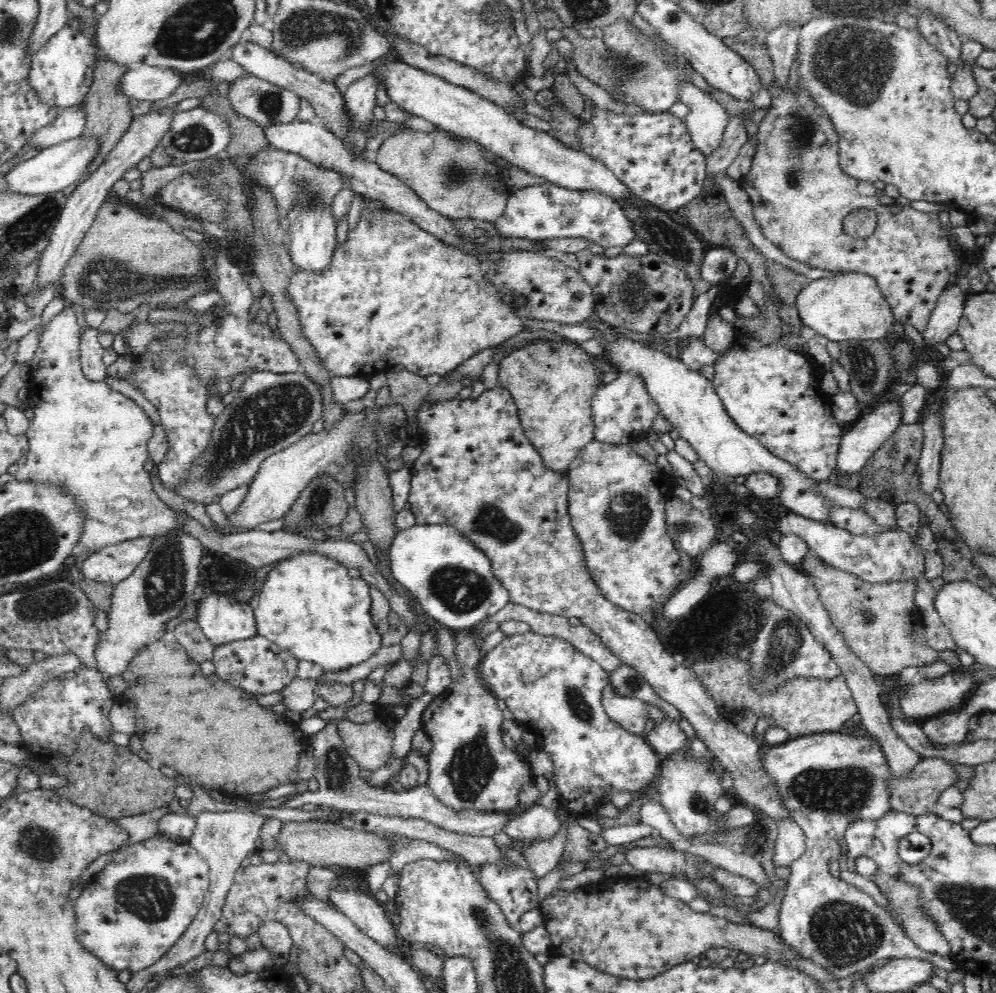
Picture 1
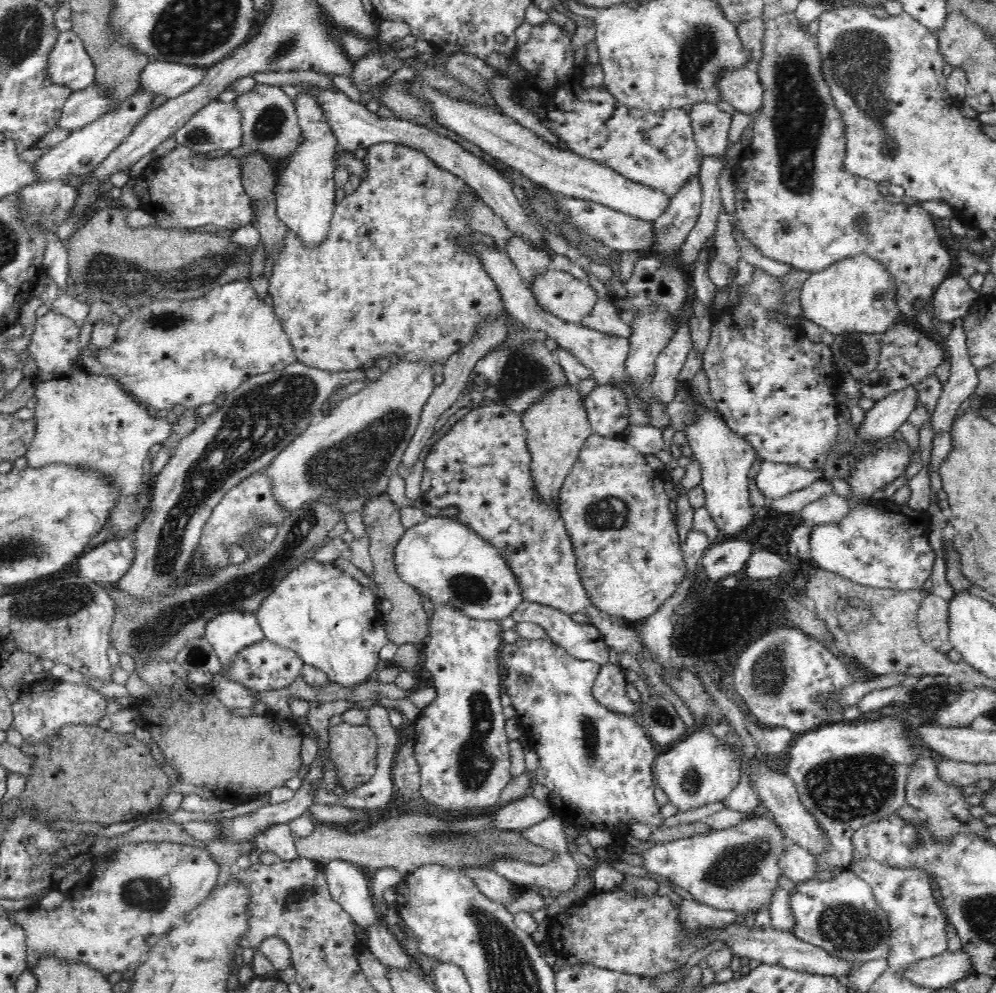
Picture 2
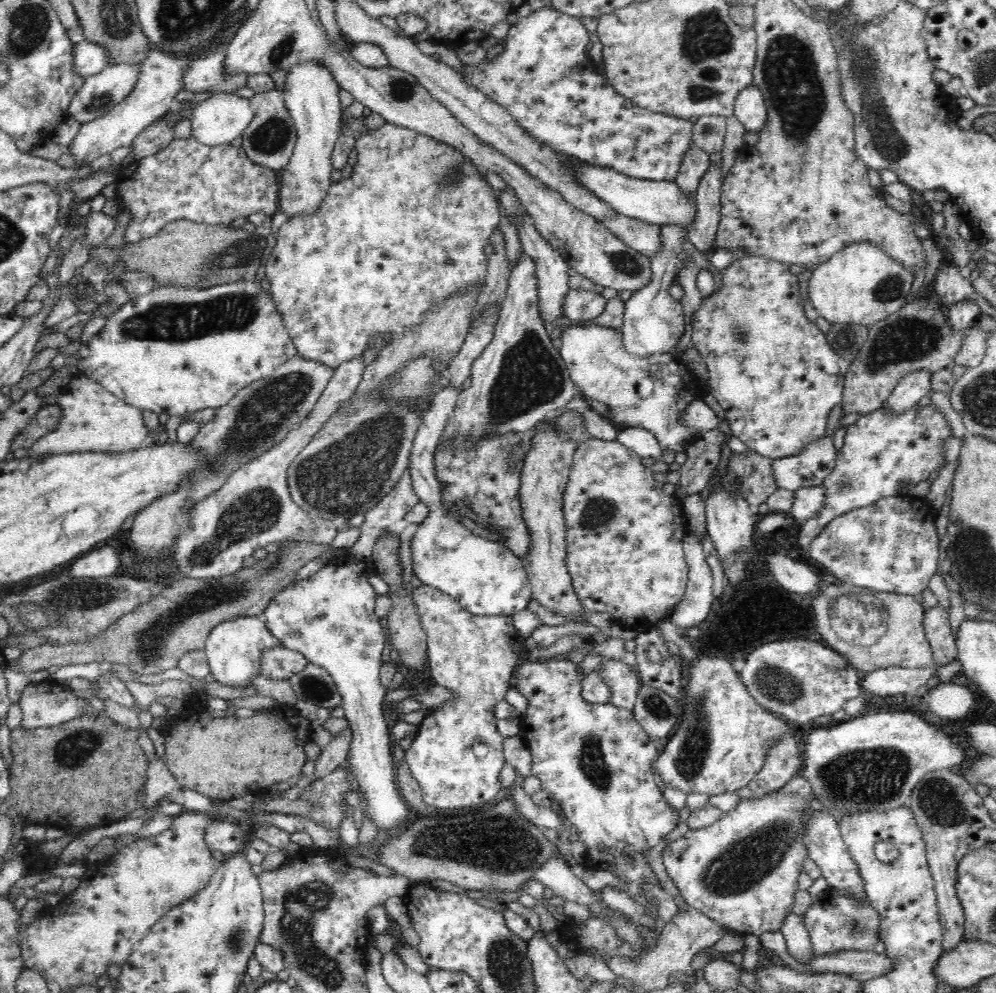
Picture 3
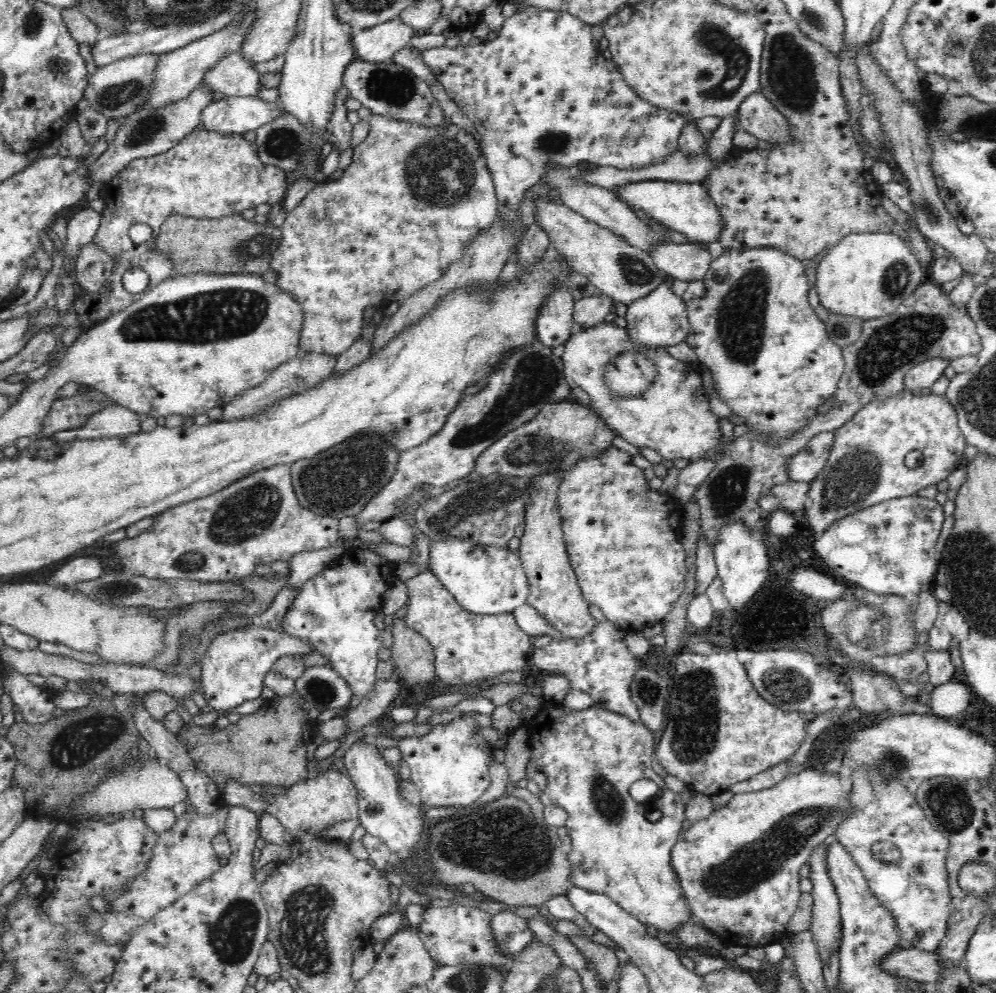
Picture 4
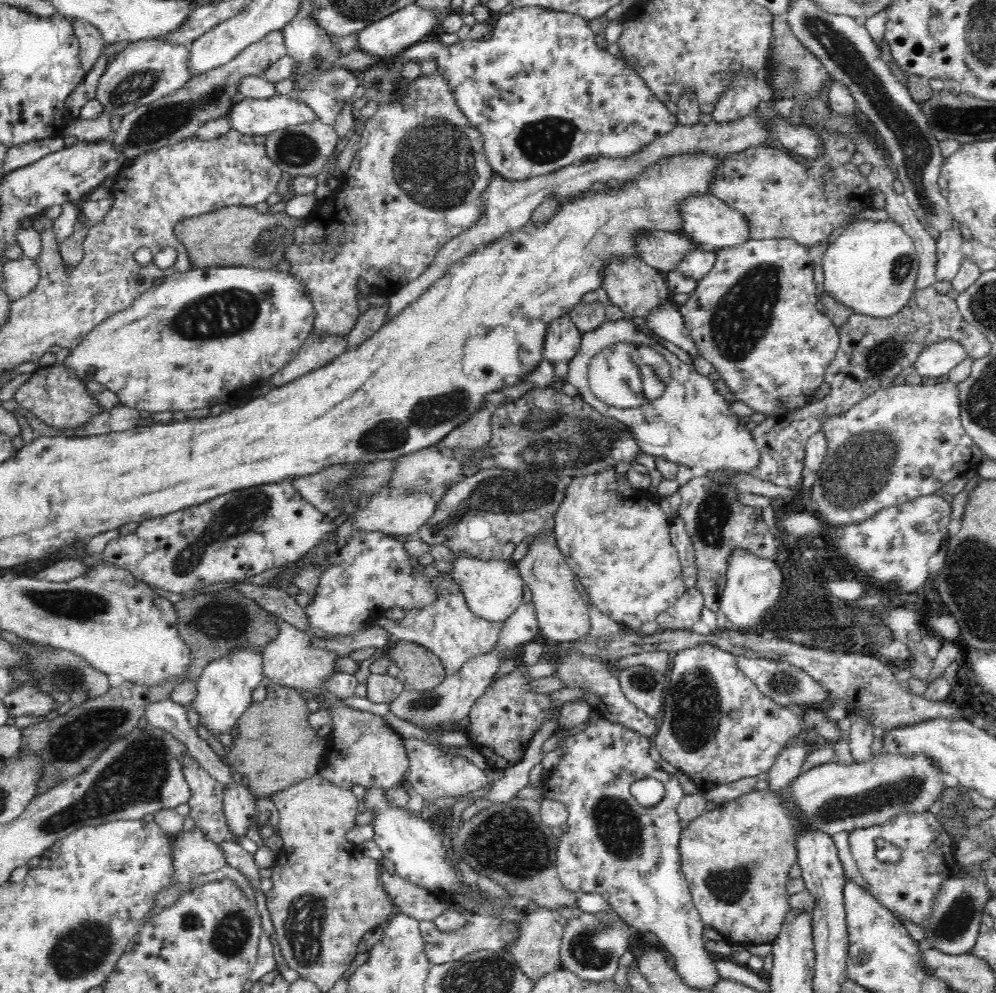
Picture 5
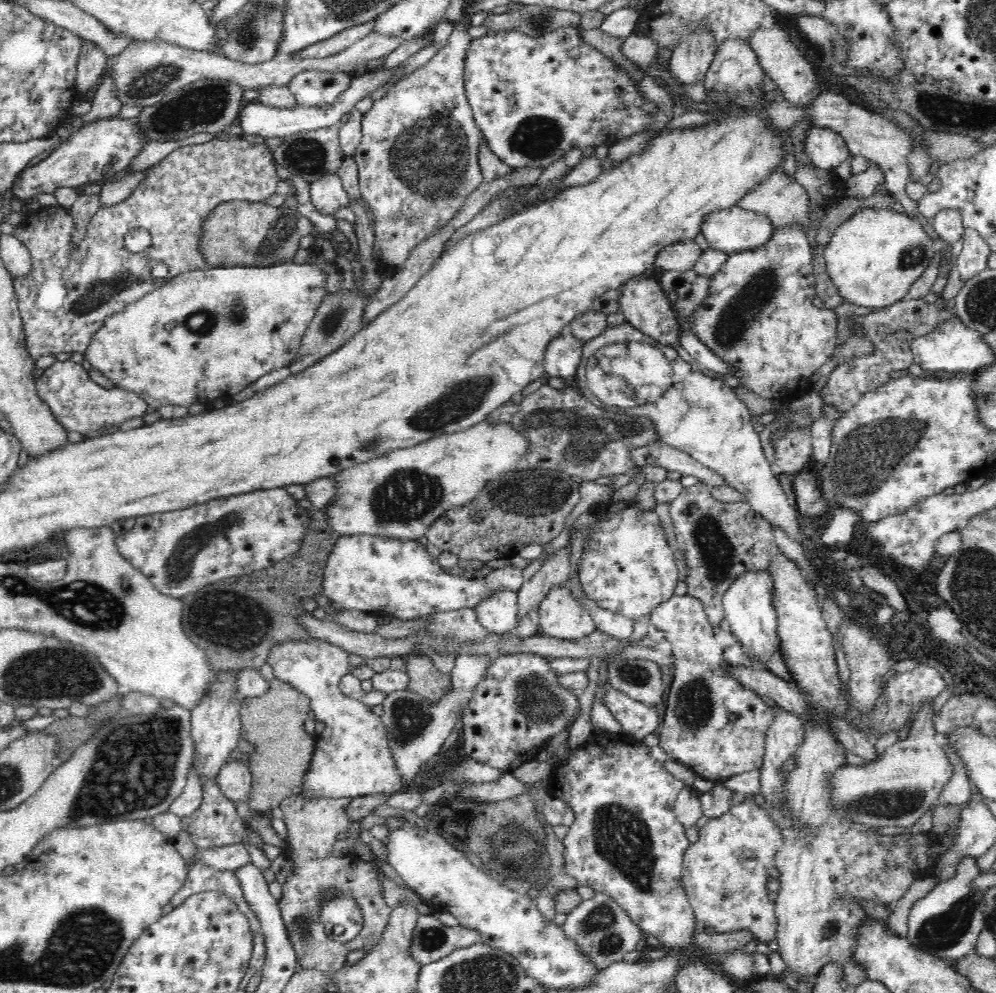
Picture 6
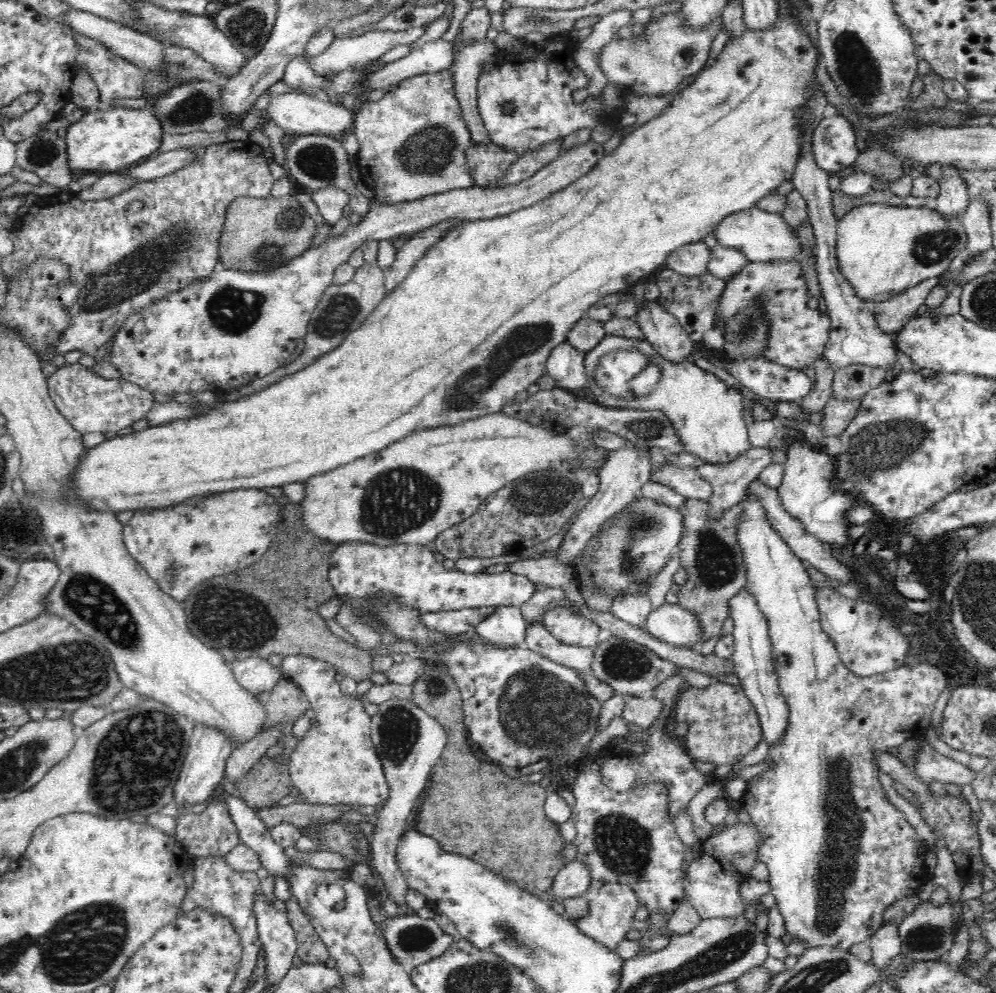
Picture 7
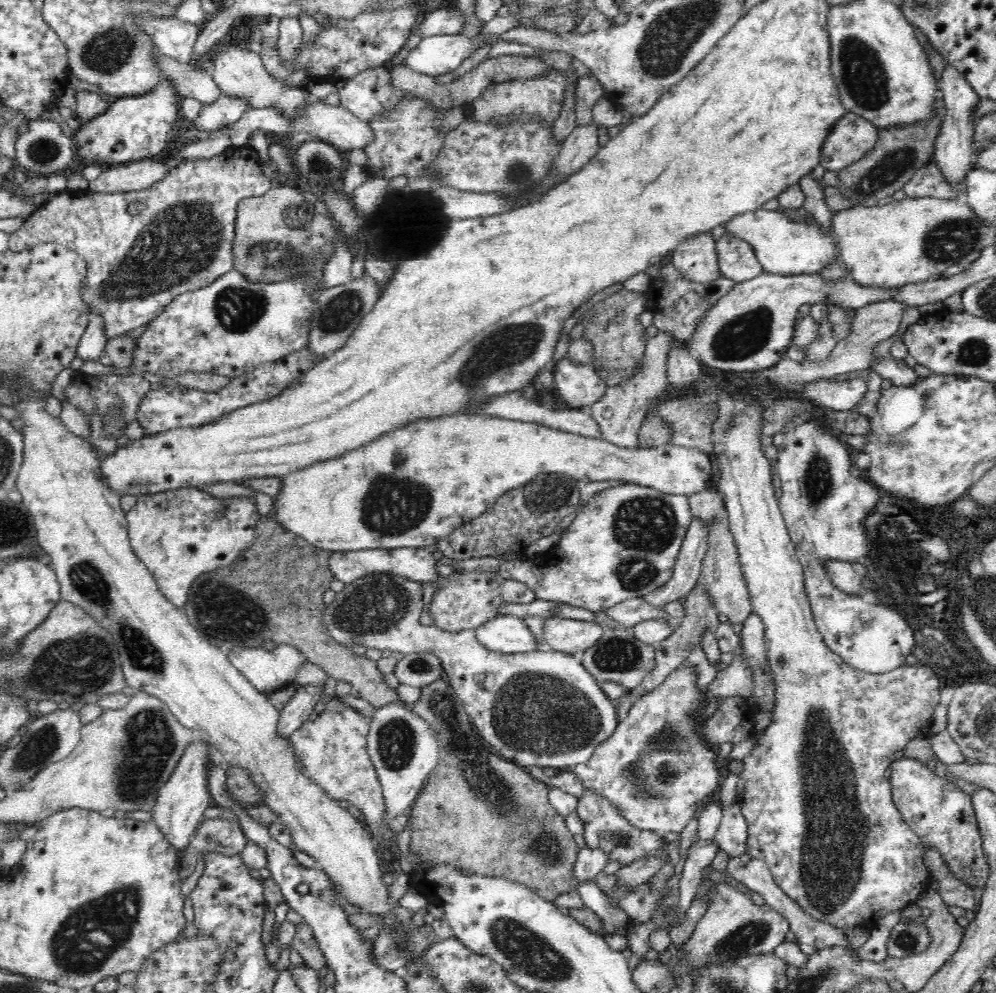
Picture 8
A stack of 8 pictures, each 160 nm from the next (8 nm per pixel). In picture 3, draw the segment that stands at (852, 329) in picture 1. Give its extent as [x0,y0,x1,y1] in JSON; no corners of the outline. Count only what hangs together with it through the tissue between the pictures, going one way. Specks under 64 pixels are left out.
[808,239,913,327]

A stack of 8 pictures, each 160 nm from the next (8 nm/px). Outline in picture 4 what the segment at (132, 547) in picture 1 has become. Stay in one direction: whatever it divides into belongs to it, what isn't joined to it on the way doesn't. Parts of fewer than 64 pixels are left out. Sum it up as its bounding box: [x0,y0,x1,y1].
[48,558,103,586]

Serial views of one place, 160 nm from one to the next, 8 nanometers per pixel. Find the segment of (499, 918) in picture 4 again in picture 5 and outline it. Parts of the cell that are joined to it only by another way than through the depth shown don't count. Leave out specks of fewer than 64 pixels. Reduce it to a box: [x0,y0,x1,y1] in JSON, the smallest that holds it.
[420,914,518,965]

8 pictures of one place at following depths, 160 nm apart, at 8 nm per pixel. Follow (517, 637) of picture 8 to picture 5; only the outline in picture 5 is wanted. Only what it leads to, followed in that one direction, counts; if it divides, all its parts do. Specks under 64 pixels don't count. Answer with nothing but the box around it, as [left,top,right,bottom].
[451,554,523,622]

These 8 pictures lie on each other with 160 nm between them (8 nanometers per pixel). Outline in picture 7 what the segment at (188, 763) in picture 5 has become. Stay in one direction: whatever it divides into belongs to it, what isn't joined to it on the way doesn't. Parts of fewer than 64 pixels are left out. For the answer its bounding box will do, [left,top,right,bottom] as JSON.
[175,801,239,857]

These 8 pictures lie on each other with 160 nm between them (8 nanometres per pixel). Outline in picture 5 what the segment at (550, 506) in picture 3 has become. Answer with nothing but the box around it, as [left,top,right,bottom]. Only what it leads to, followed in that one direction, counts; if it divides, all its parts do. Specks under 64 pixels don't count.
[518,535,591,643]

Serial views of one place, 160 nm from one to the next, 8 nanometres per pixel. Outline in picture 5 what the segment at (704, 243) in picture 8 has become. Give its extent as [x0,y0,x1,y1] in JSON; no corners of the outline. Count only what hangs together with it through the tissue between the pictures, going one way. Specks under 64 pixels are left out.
[638,232,697,272]

